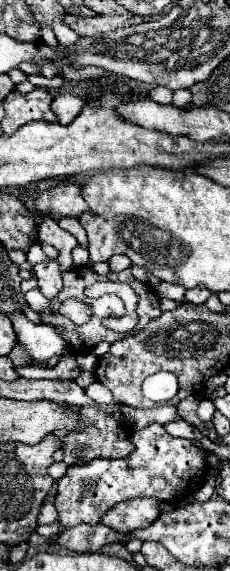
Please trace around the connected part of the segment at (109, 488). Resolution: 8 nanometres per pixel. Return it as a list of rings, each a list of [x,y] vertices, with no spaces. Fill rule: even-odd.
[[[151,424],[137,432],[135,450],[119,460],[91,460],[81,466],[69,466],[67,474],[57,482],[55,508],[59,522],[65,528],[81,522],[97,524],[101,516],[115,504],[139,496],[153,496],[163,502],[173,502],[189,496],[201,488],[207,474],[207,462],[203,450],[193,446],[185,438],[173,438],[161,424]]]

